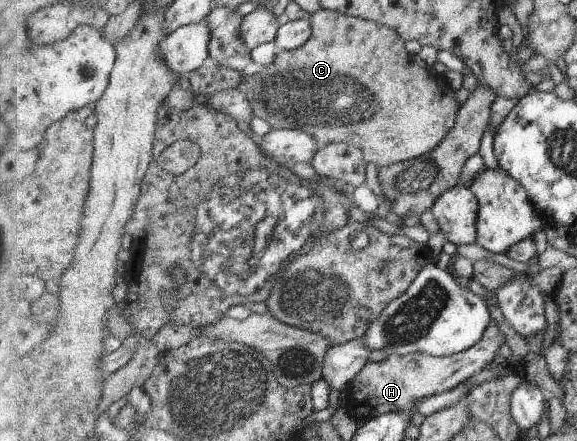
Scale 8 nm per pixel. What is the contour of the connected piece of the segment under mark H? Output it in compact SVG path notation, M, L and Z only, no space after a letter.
M496 322L488 326L484 335L471 348L457 353L455 356L431 356L423 353L412 353L404 357L390 354L388 359L379 362L367 363L348 383L343 393L341 407L346 409L355 423L383 416L385 413L404 413L412 417L416 413L416 404L425 398L432 397L454 389L459 383L472 377L484 369L499 351L500 345L505 342L500 334Z

